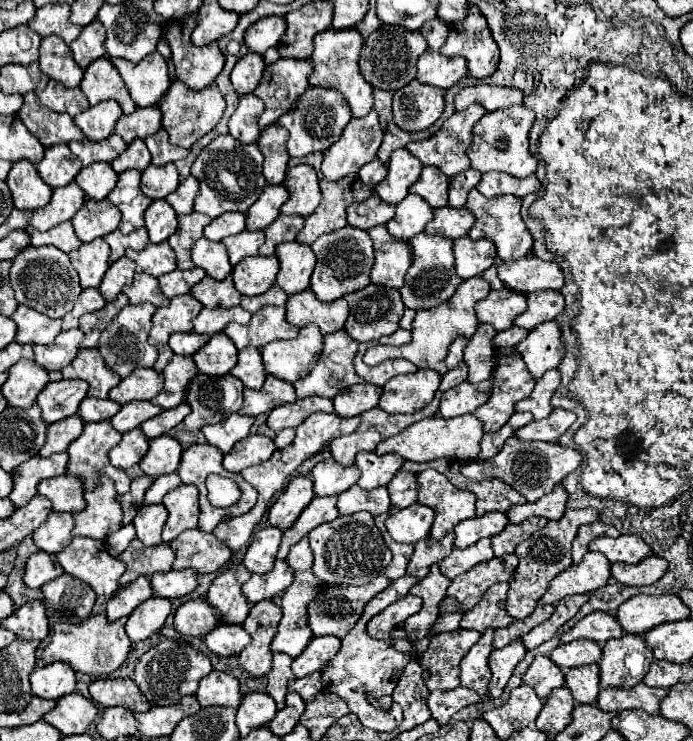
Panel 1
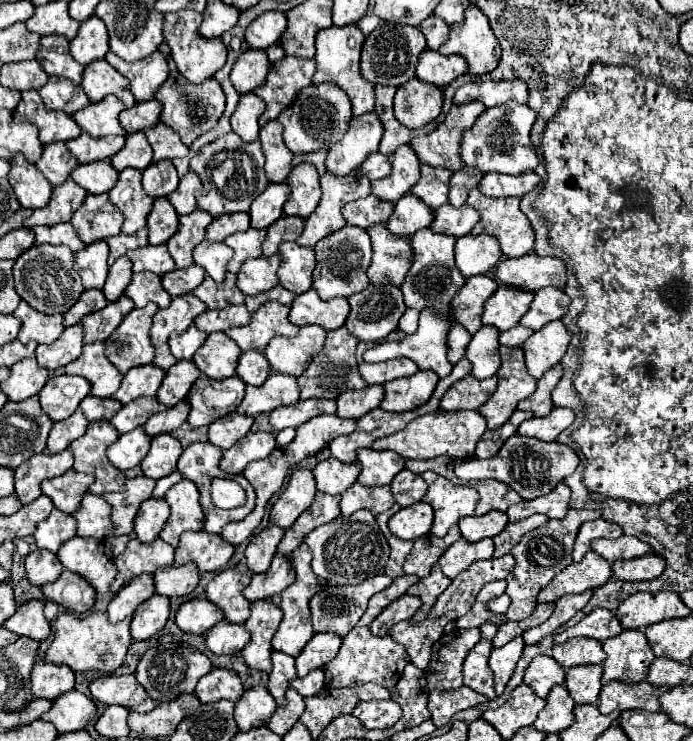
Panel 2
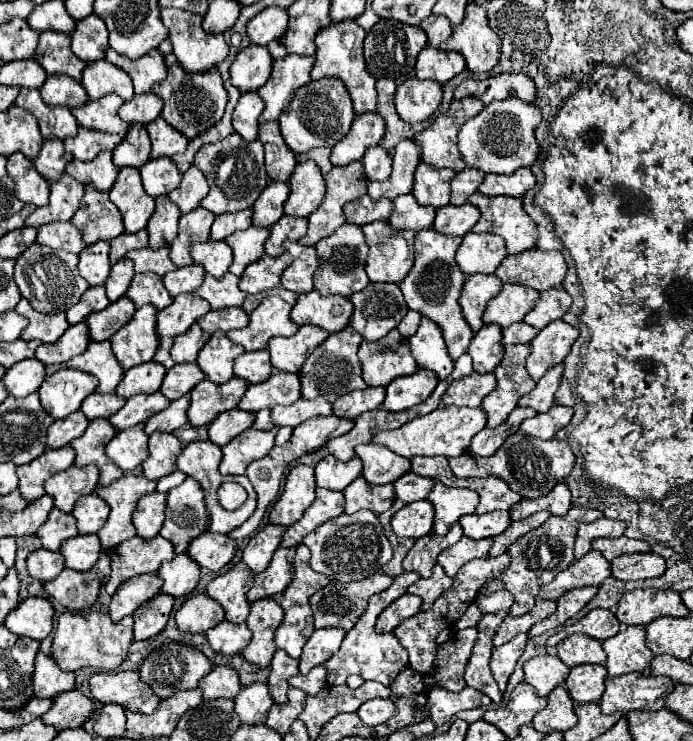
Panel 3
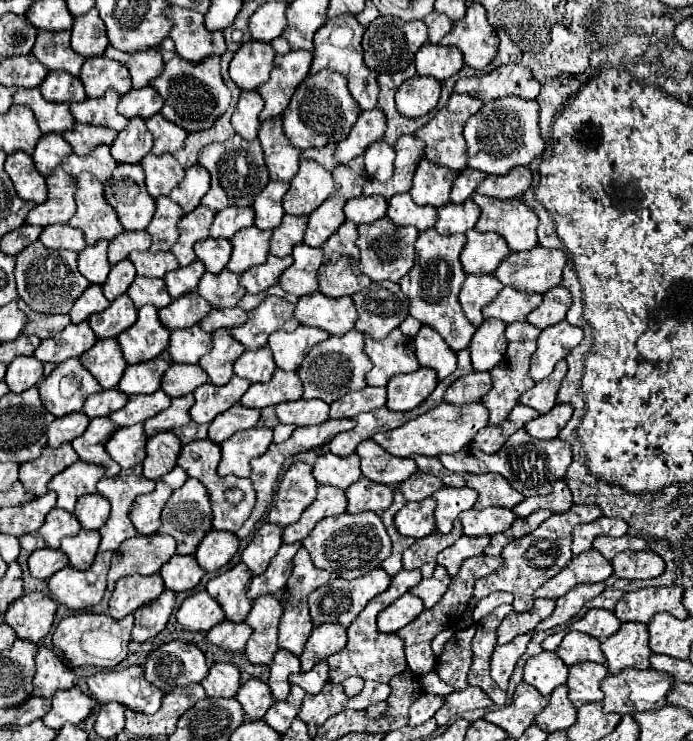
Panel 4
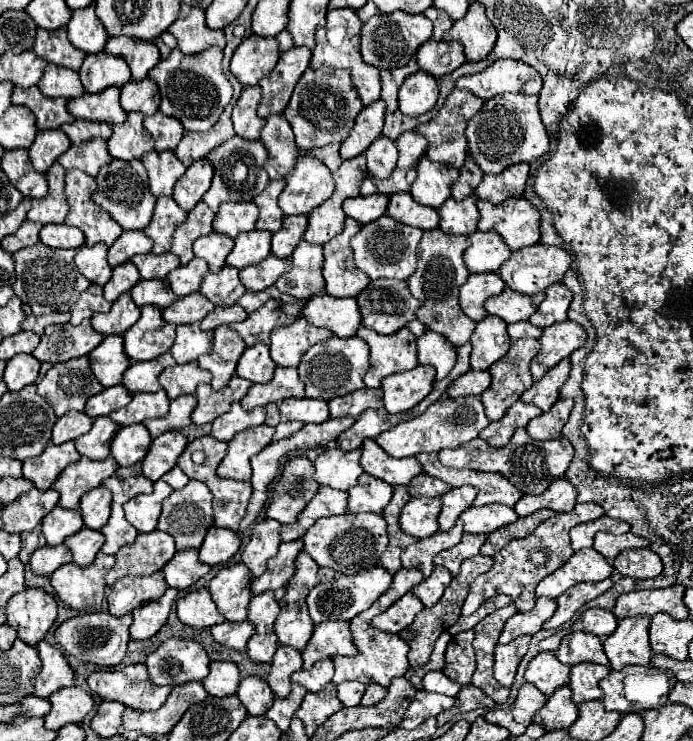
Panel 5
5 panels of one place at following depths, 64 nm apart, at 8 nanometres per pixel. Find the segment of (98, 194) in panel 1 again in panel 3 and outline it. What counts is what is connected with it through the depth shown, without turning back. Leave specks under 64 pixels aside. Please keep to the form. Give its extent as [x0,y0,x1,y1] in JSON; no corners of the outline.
[64,150,118,190]

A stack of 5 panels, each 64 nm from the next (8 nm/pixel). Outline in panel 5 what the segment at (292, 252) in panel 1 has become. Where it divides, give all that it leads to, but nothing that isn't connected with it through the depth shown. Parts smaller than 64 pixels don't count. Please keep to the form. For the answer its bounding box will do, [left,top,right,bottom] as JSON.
[274,240,326,302]

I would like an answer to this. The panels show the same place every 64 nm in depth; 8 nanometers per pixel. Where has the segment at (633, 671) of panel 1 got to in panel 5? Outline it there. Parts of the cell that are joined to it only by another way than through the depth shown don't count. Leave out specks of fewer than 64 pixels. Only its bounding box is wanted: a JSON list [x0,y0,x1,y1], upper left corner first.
[604,616,652,670]

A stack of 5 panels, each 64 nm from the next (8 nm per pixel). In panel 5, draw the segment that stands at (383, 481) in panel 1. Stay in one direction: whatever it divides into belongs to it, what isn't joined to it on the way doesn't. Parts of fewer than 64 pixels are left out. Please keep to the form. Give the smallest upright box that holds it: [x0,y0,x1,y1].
[360,438,422,486]

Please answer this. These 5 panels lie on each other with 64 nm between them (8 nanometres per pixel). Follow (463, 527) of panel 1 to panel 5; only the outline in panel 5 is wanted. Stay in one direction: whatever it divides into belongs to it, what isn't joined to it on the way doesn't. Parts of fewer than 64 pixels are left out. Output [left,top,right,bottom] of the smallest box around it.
[460,504,518,534]

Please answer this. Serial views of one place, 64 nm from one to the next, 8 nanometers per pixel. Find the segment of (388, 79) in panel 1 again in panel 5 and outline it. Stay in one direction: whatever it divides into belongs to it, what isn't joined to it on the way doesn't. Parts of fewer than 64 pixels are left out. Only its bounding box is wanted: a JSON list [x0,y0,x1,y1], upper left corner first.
[362,10,432,70]

